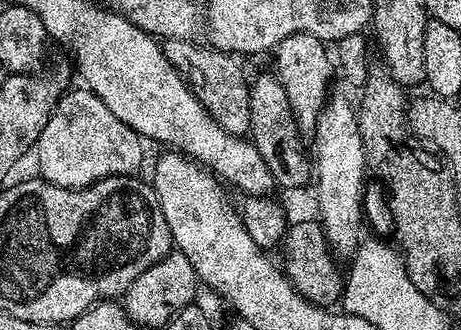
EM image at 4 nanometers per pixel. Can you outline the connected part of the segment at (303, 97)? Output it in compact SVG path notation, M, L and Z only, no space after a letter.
M297 33L296 35L288 35L276 46L276 54L274 65L278 82L284 87L284 95L288 95L288 103L292 107L292 115L298 124L298 130L304 135L310 135L318 128L318 120L322 114L328 100L328 94L331 92L330 76L335 76L336 69L332 64L332 53L328 50L327 42L316 39L316 35L308 35L307 33Z

